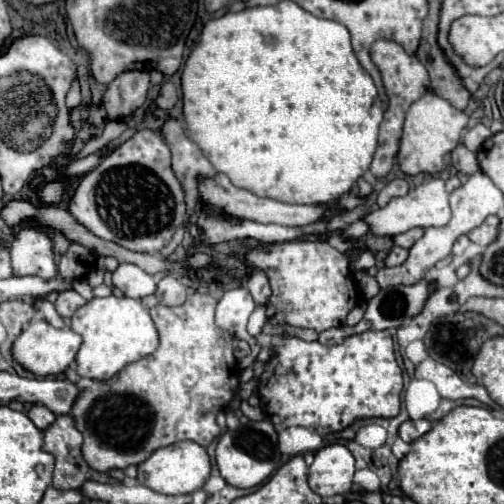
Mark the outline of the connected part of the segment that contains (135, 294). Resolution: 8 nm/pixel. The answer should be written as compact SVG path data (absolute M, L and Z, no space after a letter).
M122 263L112 273L112 283L126 297L132 297L132 299L142 299L142 297L156 293L154 277L148 277L146 271L142 271L138 265L130 265L130 263Z

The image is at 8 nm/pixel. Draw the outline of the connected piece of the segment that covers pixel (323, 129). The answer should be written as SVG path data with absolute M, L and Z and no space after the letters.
M280 1L278 5L268 7L246 7L238 13L224 13L218 19L210 19L200 33L198 45L186 59L182 71L182 101L184 101L184 122L182 122L184 131L190 139L198 143L198 147L202 149L206 159L216 167L216 171L228 175L236 187L246 189L254 195L278 199L282 203L304 203L304 205L334 203L338 197L342 197L342 193L348 193L354 187L354 181L358 181L362 173L370 167L378 143L378 127L384 115L374 81L368 73L364 73L360 61L352 51L348 29L336 21L320 19L304 11L294 1Z

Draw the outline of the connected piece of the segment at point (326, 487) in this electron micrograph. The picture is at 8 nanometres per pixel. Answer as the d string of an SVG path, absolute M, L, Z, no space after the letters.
M326 445L316 451L314 463L308 469L308 485L314 493L320 497L330 497L330 495L344 495L352 487L352 477L354 477L354 457L344 445Z

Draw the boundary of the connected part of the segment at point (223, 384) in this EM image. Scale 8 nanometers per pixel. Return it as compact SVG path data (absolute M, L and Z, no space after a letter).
M192 293L180 307L156 305L154 309L150 309L150 315L160 335L158 349L150 357L142 357L140 361L126 365L112 379L90 381L88 387L80 389L80 395L72 405L70 417L74 419L76 429L84 435L82 455L92 469L126 469L128 465L140 465L156 449L168 447L176 441L190 439L206 447L220 435L216 415L234 397L234 387L238 387L240 371L232 353L234 337L214 323L216 303L218 301L212 295Z

